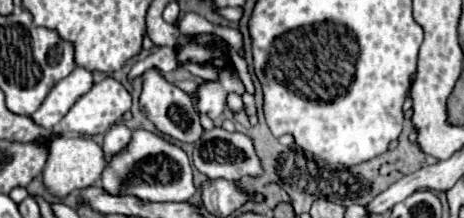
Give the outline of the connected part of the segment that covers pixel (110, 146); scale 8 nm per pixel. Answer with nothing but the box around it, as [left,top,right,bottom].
[103,122,131,158]

